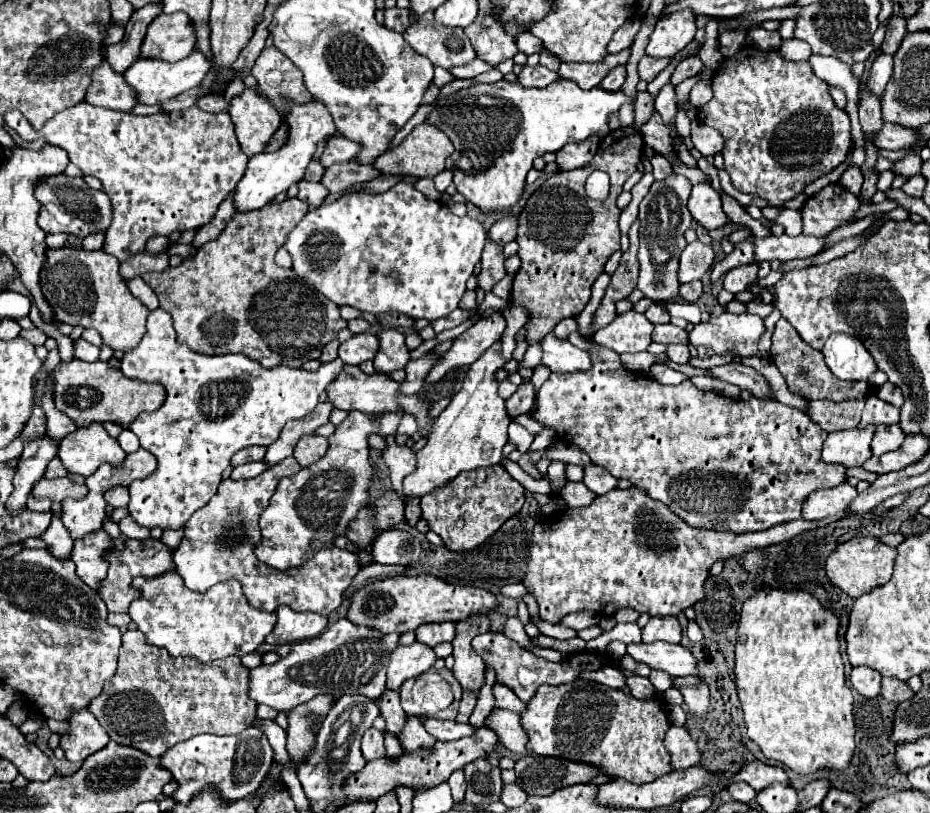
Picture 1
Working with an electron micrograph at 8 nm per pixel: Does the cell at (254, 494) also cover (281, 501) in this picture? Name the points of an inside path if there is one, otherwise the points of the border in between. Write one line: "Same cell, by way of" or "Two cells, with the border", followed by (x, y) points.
Two cells, with the border (301, 467), (297, 474), (280, 480), (276, 491), (273, 491), (268, 507), (265, 507), (264, 511), (260, 514), (261, 544), (255, 551)

